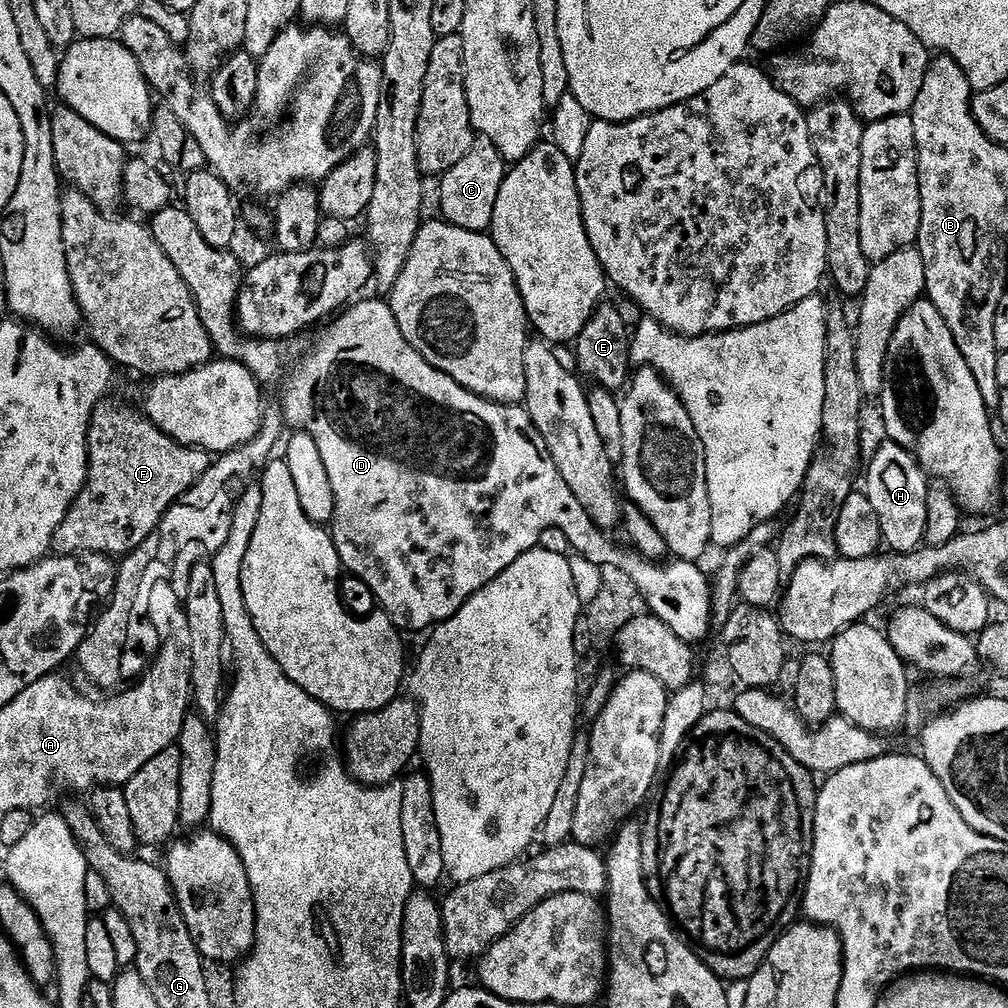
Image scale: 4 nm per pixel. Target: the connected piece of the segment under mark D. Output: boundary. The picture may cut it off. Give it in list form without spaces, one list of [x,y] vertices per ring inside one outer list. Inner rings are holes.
[[[357,299],[333,319],[333,324],[317,338],[316,345],[301,358],[300,365],[289,374],[288,381],[284,384],[282,415],[289,429],[305,432],[310,434],[310,438],[314,438],[319,452],[322,453],[322,462],[326,462],[326,474],[330,474],[330,486],[334,490],[336,503],[330,531],[343,571],[353,572],[376,595],[376,600],[380,603],[377,605],[392,619],[393,624],[401,630],[409,628],[412,632],[420,632],[423,628],[428,630],[448,620],[473,594],[494,582],[494,578],[498,578],[498,574],[502,574],[506,566],[510,566],[522,553],[537,547],[542,530],[557,528],[562,530],[562,534],[566,534],[568,547],[575,555],[594,562],[600,568],[613,565],[624,570],[640,591],[642,598],[646,600],[649,613],[661,619],[678,638],[692,646],[698,645],[699,640],[707,634],[712,620],[714,621],[710,580],[709,577],[704,577],[703,570],[699,568],[701,565],[691,560],[676,558],[671,561],[673,564],[669,568],[663,568],[663,563],[648,560],[635,548],[623,543],[615,544],[612,541],[613,537],[602,531],[592,521],[590,514],[582,510],[578,498],[570,494],[570,486],[562,482],[562,474],[558,474],[558,466],[554,466],[554,458],[550,458],[550,450],[546,450],[542,434],[538,434],[534,422],[523,407],[496,404],[492,400],[484,400],[481,396],[466,391],[462,385],[454,382],[454,378],[430,366],[430,362],[426,362],[426,358],[422,358],[422,354],[418,354],[418,350],[414,350],[414,346],[406,342],[392,313],[391,303],[387,299],[364,299]]]

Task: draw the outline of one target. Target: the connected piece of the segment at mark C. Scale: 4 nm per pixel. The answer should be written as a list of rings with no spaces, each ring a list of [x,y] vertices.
[[[477,138],[470,146],[466,158],[458,162],[449,172],[439,177],[440,212],[439,215],[449,224],[462,230],[487,233],[492,227],[494,202],[498,202],[498,190],[502,190],[506,162],[494,146],[494,142]]]

